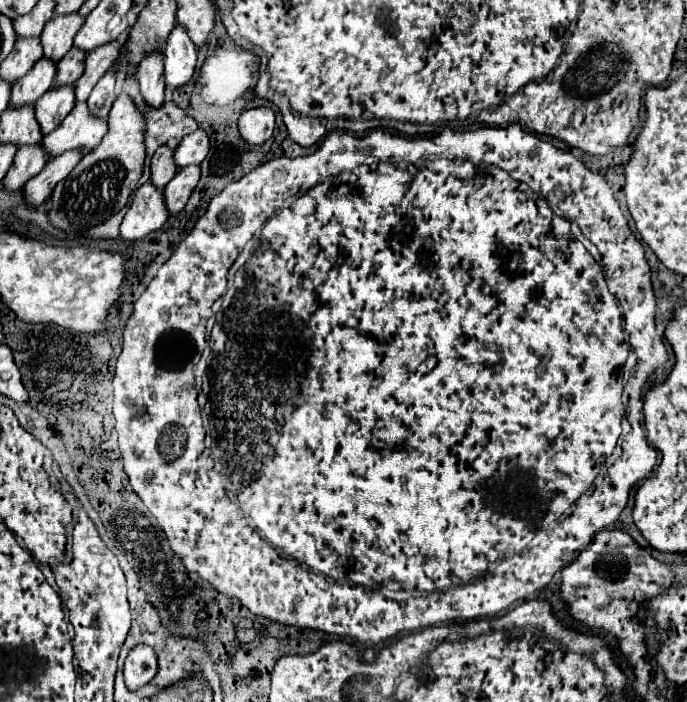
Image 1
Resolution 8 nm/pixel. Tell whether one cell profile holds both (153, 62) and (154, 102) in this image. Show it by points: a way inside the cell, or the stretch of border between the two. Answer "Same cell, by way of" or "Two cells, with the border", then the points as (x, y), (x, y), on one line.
Same cell, by way of (152, 82)

